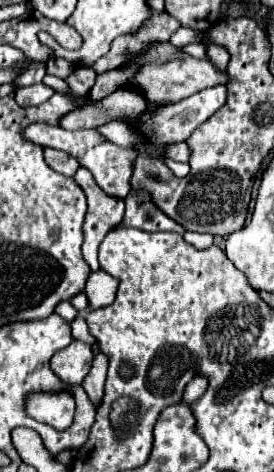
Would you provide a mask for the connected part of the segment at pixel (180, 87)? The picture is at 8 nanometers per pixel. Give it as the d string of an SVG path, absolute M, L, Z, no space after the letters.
M170 42L156 44L144 56L140 58L142 70L130 80L130 86L138 86L148 102L154 104L174 104L186 96L196 94L198 90L218 86L218 84L228 84L228 72L218 70L208 58L192 58L178 48L174 48Z

